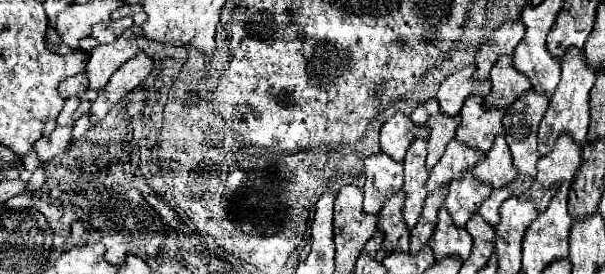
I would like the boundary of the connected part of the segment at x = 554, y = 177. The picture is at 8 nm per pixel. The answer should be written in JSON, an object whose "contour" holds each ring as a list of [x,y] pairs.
{"contour":[[[562,133],[552,151],[538,161],[538,175],[520,199],[532,199],[538,211],[548,207],[552,195],[556,195],[562,181],[572,181],[576,167],[580,165],[580,147],[572,141],[570,133]]]}

